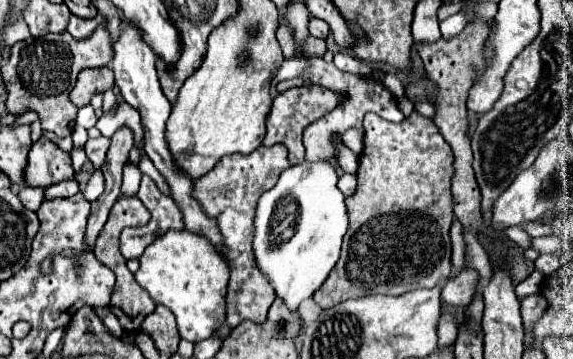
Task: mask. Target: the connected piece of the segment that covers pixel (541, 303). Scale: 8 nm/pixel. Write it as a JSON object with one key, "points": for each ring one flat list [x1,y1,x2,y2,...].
{"points":[[531,294,521,298,521,316,523,316,523,324,525,328,531,332,533,336,533,326,535,322,541,318,541,314,547,310,547,300,543,298,543,294]]}

